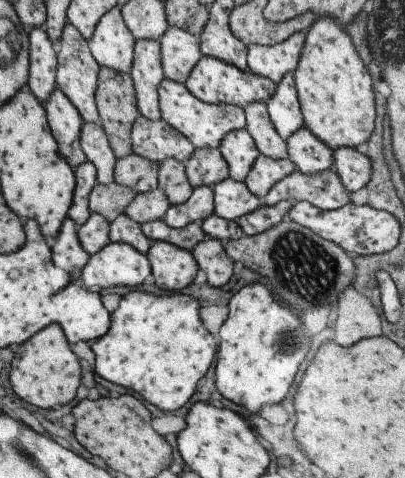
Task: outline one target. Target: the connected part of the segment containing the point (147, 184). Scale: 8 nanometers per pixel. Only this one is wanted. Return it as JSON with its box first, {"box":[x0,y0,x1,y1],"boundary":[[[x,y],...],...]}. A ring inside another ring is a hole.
{"box":[114,153,158,193],"boundary":[[[137,153],[116,159],[114,181],[144,193],[158,186],[158,164]]]}

